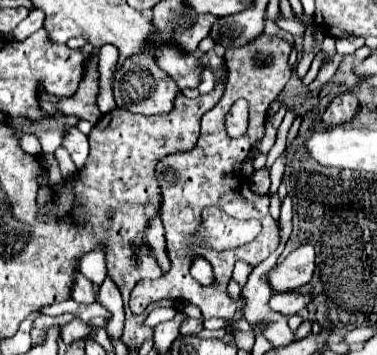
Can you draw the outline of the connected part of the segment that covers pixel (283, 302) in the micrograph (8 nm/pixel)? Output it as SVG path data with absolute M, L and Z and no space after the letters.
M293 291L272 295L268 305L273 311L281 312L288 318L298 314L312 301L312 294L296 293Z

